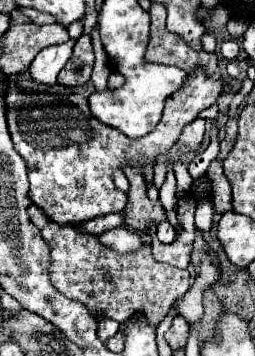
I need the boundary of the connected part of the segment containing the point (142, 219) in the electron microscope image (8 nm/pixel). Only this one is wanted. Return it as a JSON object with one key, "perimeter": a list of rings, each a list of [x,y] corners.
{"perimeter":[[[125,167],[123,173],[127,175],[131,189],[127,193],[129,201],[125,207],[125,225],[139,229],[139,231],[147,231],[147,225],[151,221],[159,223],[165,221],[165,211],[161,207],[161,203],[151,203],[147,197],[147,189],[145,189],[145,181],[143,175],[139,171],[133,171],[131,167]]]}

